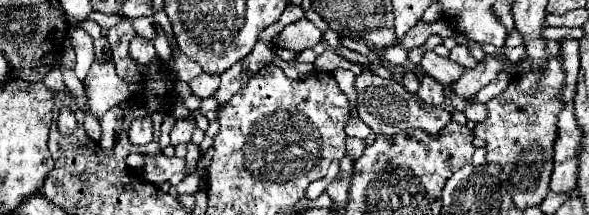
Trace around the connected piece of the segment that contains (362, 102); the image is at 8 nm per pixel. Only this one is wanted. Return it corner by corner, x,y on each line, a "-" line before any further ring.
363,72
361,76
357,76
355,86
357,86
357,92
359,92
359,98
357,98
359,118
377,136
379,134
399,134
407,128
419,128
419,130
427,132
431,138
437,138
439,132
451,122
451,114
447,110
441,110
439,106
433,106
431,110
427,110
397,80
385,80
381,76
371,74
371,72

